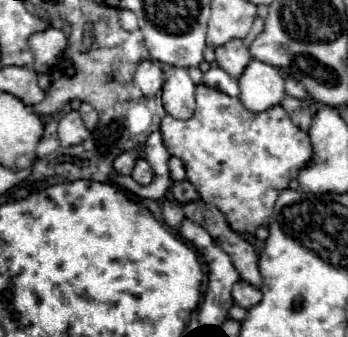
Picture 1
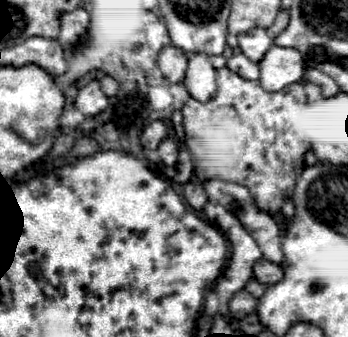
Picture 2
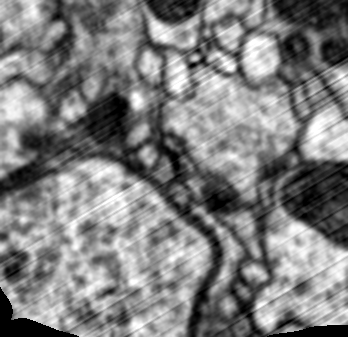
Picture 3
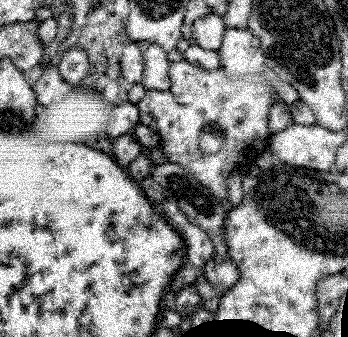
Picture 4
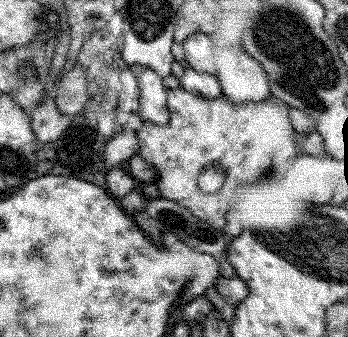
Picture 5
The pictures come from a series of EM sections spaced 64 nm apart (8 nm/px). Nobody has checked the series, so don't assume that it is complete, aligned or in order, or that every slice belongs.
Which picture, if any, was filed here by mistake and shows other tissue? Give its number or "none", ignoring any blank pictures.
none

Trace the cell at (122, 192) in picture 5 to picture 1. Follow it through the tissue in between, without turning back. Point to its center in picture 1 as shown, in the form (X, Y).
(143, 173)

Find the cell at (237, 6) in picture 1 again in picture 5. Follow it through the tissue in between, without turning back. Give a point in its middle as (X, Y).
(199, 13)

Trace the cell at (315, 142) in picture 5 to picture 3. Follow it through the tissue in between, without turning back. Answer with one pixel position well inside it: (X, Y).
(316, 92)

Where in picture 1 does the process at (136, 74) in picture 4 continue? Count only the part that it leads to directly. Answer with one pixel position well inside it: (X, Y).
(149, 76)

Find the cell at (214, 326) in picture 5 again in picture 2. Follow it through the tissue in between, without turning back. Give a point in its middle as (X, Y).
(250, 325)

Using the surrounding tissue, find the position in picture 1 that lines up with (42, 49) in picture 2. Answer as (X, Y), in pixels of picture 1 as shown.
(20, 76)

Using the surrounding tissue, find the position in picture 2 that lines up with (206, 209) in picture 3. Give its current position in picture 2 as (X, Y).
(224, 210)

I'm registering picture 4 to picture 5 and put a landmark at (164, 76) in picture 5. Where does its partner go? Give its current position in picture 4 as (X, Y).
(169, 51)

